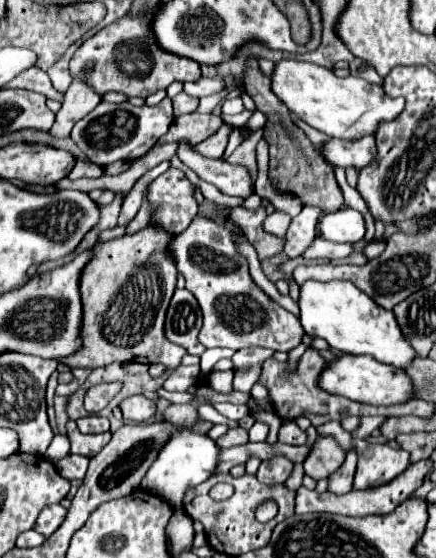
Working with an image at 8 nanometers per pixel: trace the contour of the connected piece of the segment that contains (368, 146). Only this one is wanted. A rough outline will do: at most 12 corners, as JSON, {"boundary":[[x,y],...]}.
{"boundary":[[375,137],[329,139],[323,153],[335,167],[375,161]]}

